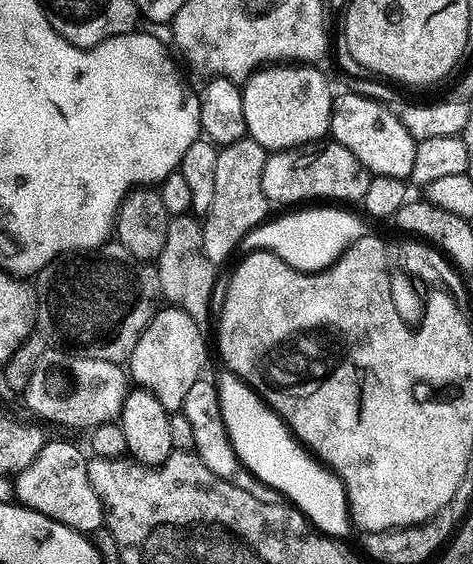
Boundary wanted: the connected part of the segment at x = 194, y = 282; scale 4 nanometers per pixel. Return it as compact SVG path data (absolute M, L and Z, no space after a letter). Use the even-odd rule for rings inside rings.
M194 215L171 217L169 230L165 234L165 246L157 261L157 283L162 299L168 305L185 310L193 322L206 325L211 312L211 295L215 292L216 265L209 262L203 249L203 225Z

